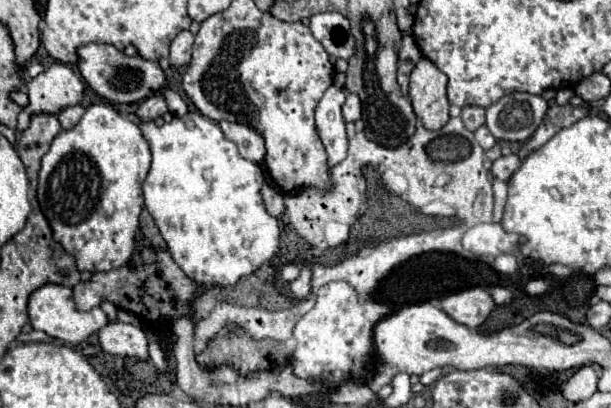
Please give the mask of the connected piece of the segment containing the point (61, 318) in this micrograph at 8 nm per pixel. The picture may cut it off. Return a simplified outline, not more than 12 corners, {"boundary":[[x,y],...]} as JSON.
{"boundary":[[43,284],[29,296],[29,322],[79,344],[101,326],[101,308],[75,310],[69,286]]}

